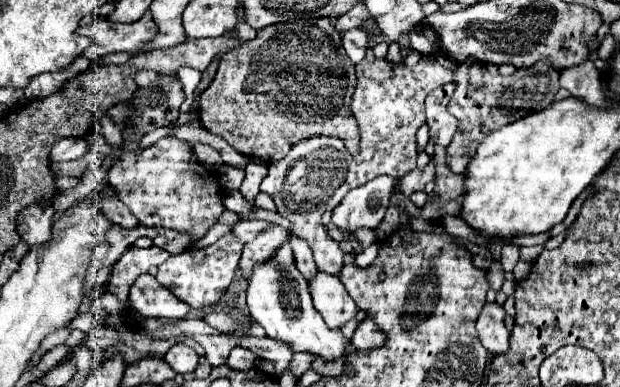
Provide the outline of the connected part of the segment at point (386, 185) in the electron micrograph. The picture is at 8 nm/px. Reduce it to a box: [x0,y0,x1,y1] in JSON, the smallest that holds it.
[333,176,397,230]

